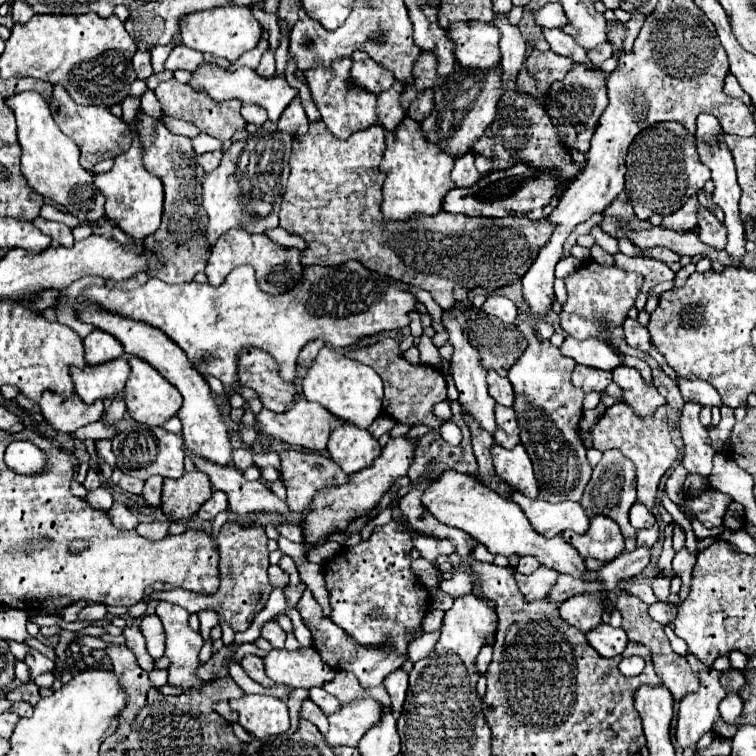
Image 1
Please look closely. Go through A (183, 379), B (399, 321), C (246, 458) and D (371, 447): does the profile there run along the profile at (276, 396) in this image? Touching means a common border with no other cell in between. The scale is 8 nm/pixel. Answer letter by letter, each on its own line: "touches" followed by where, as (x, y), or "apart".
A: apart
B: touches (267, 354)
C: apart
D: apart

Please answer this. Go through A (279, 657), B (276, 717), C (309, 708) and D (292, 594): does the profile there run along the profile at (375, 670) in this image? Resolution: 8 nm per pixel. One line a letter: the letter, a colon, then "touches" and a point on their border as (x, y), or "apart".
A: touches (322, 659)
B: apart
C: apart
D: touches (300, 596)

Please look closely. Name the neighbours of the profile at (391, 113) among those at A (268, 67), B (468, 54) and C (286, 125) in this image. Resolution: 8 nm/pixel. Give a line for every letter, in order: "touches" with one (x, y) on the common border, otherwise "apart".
A: apart
B: apart
C: apart

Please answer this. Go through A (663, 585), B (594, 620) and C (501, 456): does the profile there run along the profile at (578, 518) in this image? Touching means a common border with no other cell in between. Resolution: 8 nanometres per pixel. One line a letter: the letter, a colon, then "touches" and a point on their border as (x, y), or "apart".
A: apart
B: apart
C: touches (526, 495)

